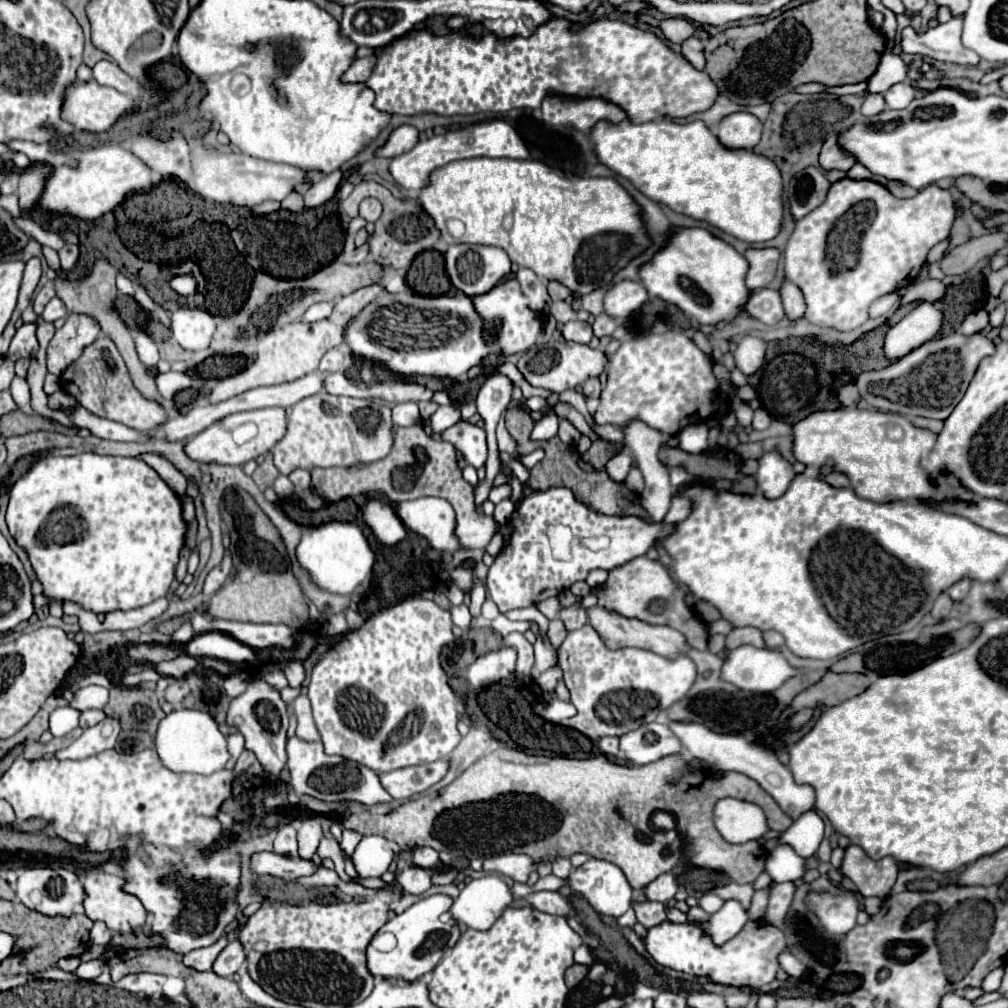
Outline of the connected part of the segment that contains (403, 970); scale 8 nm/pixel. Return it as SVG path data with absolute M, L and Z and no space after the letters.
M431 895L427 899L417 901L401 915L389 919L381 931L389 931L397 937L397 947L389 953L377 951L373 945L367 947L367 969L373 977L383 979L403 979L407 983L417 981L425 973L429 973L437 961L459 941L459 927L451 919L451 905L453 899L445 895Z

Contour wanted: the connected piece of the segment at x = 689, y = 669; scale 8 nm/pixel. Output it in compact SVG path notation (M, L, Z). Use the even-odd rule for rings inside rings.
M591 625L569 631L557 649L557 655L557 665L561 667L565 685L571 693L571 703L577 709L577 715L567 719L567 725L581 731L591 741L599 741L601 737L623 737L645 723L653 723L661 711L683 699L697 679L695 665L689 657L683 655L669 661L645 649L609 649ZM603 695L607 695L607 715L597 715L595 709Z

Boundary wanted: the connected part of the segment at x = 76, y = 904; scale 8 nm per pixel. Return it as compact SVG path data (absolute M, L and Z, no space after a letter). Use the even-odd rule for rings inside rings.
M19 869L19 881L17 881L17 899L29 907L35 909L43 915L71 915L77 913L83 899L85 899L85 891L83 885L79 881L79 877L73 871L67 869Z

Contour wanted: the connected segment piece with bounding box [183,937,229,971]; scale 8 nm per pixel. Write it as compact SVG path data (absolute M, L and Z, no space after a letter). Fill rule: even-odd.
M221 937L221 941L217 941L217 945L211 945L211 947L205 947L205 949L195 949L195 951L187 953L183 957L183 963L189 969L195 969L195 971L211 971L213 961L227 947L227 943L229 943L227 937Z

